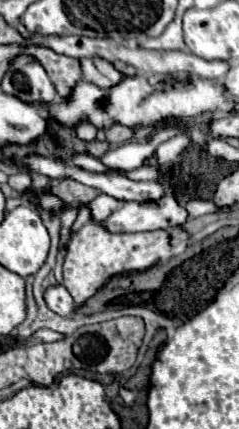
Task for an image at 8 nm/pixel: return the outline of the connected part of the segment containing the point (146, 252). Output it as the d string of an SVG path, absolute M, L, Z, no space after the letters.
M93 219L87 221L73 237L63 261L63 285L69 295L81 307L91 299L113 275L143 271L153 267L159 261L169 261L173 257L169 231L151 231L151 233L111 233L101 223Z

